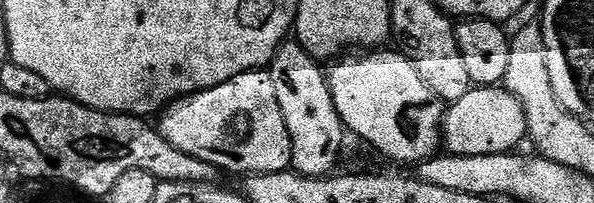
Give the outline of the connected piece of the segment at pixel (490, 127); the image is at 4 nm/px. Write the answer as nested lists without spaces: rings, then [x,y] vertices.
[[[473,86],[462,101],[451,104],[444,116],[442,143],[447,154],[462,157],[482,157],[483,155],[506,155],[517,150],[516,147],[528,135],[526,113],[518,97],[514,97],[502,86]]]

